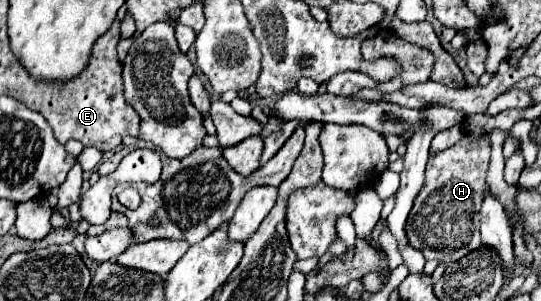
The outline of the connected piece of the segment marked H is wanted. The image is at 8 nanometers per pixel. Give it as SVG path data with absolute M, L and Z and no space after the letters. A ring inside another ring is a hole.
M465 134L455 146L451 146L449 150L440 152L431 156L425 170L425 182L421 192L415 198L415 204L409 212L407 218L407 240L413 248L417 248L419 252L423 252L423 256L427 260L437 260L437 262L455 262L463 256L467 256L469 252L477 250L481 246L481 236L479 236L479 210L483 204L483 198L487 194L493 194L489 184L487 184L487 168L489 168L489 158L491 158L491 142L479 140L475 136ZM437 192L437 202L427 202L427 198Z

